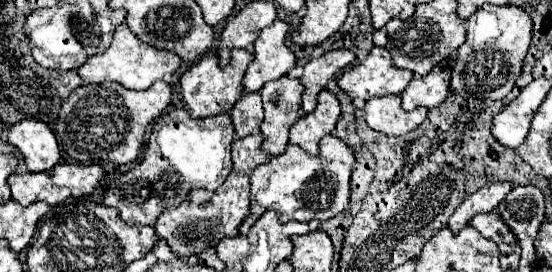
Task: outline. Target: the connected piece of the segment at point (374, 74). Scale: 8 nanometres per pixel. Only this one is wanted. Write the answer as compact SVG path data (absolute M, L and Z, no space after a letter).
M373 47L369 57L361 65L341 73L339 87L349 97L361 97L367 101L371 97L387 93L401 95L401 91L405 91L405 87L409 85L411 77L411 71L393 67L391 55L385 47Z

